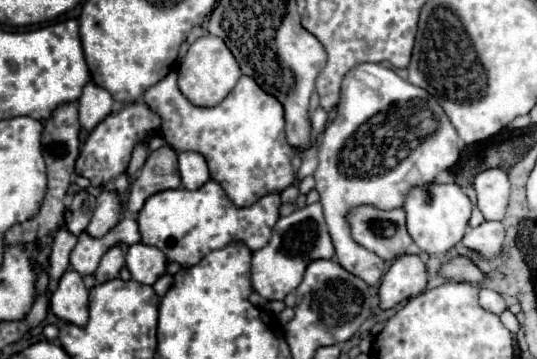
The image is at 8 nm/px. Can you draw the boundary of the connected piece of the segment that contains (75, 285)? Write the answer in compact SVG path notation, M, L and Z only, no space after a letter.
M66 271L50 299L50 309L56 317L72 325L86 325L88 317L88 289L84 287L82 275Z

